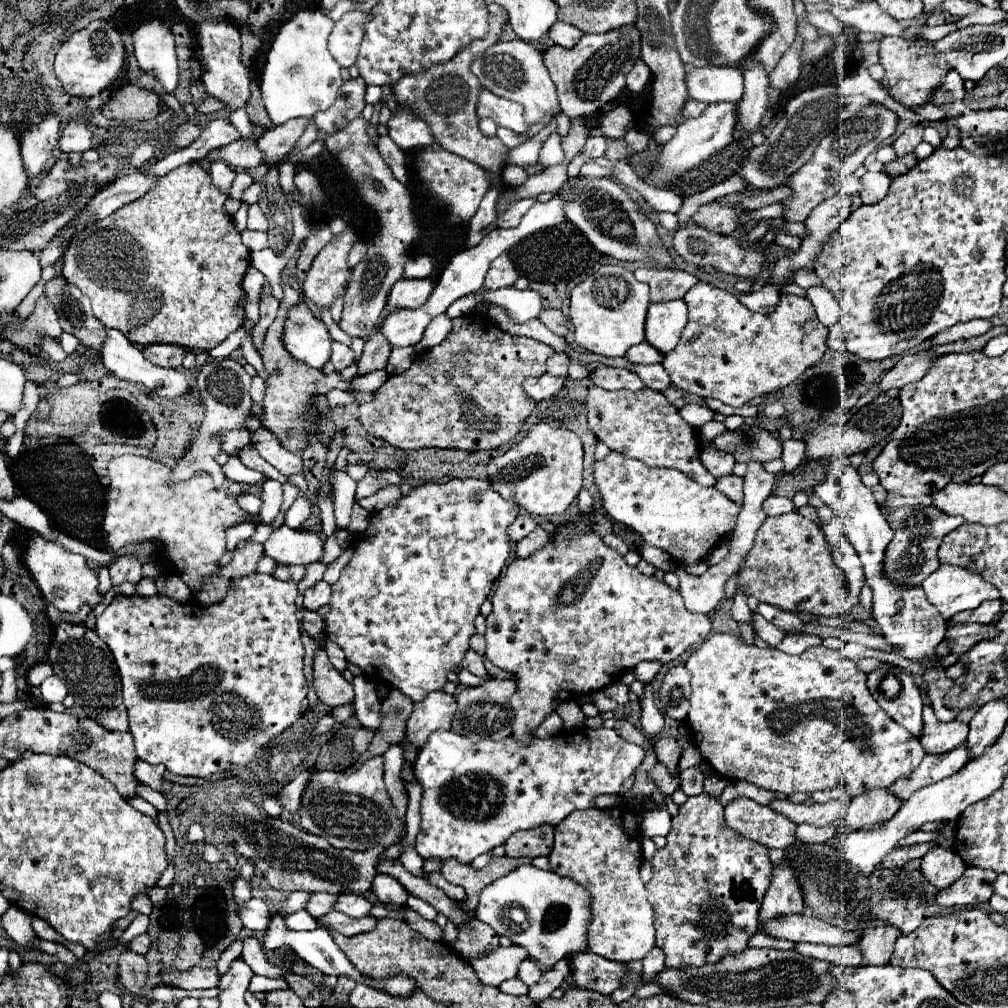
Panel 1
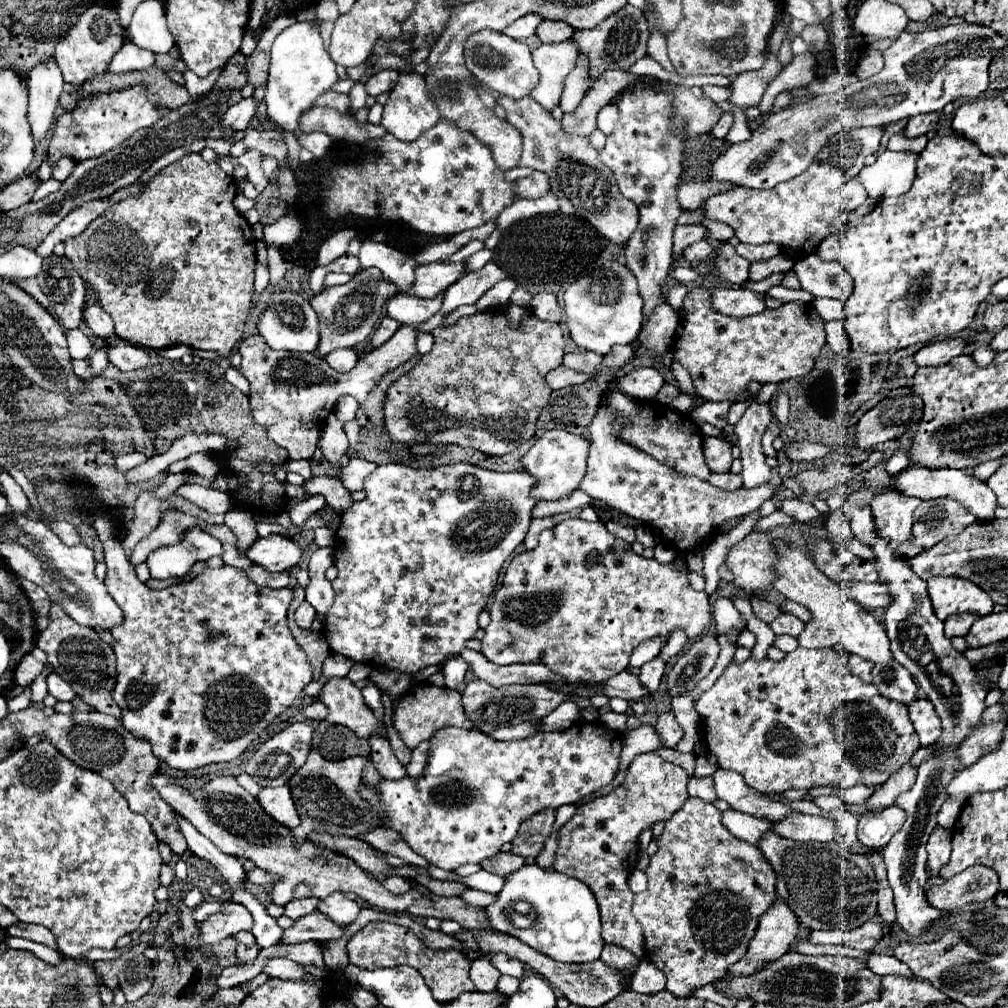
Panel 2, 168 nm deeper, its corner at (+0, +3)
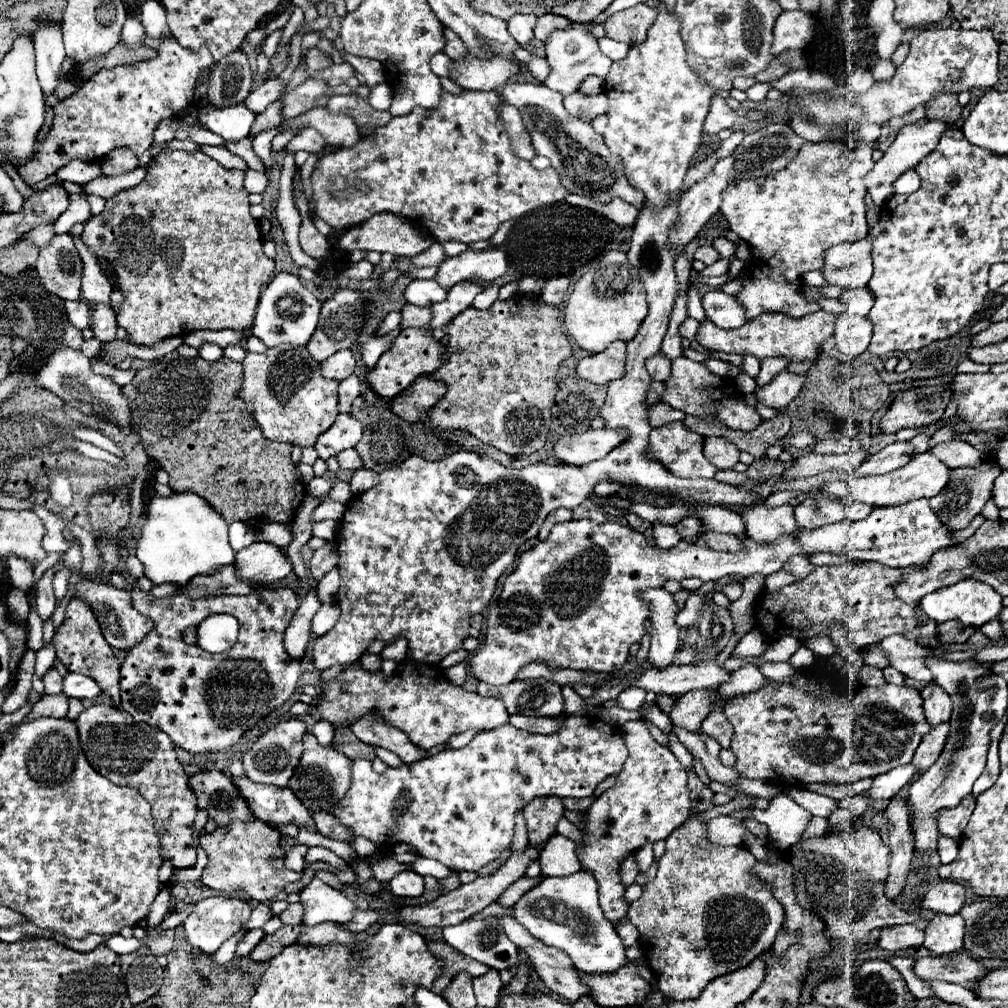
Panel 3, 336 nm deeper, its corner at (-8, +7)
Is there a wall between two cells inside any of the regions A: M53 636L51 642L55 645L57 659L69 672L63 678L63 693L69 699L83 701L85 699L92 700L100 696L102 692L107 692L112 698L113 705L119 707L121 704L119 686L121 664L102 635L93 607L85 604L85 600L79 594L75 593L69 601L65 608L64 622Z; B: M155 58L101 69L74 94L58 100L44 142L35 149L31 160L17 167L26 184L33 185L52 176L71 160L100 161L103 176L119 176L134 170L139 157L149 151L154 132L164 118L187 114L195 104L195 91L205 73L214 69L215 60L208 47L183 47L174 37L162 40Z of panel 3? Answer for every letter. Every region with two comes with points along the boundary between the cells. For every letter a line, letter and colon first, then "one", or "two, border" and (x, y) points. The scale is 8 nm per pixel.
A: two, border (69, 673), (77, 672), (90, 676), (103, 691)
B: two, border (138, 157), (128, 148), (118, 147), (110, 151), (100, 161)

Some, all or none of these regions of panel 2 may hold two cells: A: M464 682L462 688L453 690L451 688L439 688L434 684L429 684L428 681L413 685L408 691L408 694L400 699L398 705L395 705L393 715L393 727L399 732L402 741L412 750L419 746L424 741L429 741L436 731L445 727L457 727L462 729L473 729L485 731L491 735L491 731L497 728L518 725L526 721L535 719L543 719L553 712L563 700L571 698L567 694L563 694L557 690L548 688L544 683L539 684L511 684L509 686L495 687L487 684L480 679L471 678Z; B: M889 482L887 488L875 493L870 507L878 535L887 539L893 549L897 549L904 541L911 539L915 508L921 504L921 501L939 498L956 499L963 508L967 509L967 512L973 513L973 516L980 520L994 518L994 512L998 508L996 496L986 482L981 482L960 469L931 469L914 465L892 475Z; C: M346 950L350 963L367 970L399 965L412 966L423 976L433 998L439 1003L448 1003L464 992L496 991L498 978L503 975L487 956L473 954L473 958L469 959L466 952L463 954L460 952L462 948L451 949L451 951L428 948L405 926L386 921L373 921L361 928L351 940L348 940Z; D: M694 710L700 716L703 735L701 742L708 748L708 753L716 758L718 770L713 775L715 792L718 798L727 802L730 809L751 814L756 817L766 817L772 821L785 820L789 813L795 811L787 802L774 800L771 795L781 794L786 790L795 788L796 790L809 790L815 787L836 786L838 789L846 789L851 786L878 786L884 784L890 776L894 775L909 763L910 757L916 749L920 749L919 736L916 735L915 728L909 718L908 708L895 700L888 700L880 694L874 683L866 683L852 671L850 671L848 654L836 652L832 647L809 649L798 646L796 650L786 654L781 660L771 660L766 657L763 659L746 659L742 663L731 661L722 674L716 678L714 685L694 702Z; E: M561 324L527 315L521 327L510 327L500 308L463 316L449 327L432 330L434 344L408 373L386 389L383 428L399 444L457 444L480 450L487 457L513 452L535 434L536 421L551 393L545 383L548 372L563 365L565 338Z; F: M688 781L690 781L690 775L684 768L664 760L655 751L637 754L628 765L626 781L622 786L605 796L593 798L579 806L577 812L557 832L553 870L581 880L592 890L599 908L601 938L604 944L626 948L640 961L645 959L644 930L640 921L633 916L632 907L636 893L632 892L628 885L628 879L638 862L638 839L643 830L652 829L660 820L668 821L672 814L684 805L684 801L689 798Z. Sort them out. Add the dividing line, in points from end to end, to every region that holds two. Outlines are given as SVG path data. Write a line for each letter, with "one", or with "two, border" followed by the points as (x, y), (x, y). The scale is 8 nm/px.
A: two, border (460, 689), (460, 701), (463, 711), (474, 727)
B: two, border (888, 486), (892, 486), (906, 495), (918, 497), (921, 500)
C: two, border (471, 959), (468, 975), (477, 990)
D: two, border (718, 767), (737, 771), (750, 786), (761, 793), (770, 795)
E: one
F: one

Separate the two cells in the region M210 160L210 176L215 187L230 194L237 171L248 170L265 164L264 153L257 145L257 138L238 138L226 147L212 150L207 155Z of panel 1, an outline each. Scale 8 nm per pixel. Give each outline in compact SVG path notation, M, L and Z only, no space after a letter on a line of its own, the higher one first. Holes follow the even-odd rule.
M238 138L226 147L212 150L207 155L210 162L221 159L236 171L248 170L265 164L264 153L257 145L257 138Z
M218 159L211 162L209 172L215 187L220 188L220 191L229 195L230 188L233 186L232 182L237 174L236 169L231 168L227 163Z

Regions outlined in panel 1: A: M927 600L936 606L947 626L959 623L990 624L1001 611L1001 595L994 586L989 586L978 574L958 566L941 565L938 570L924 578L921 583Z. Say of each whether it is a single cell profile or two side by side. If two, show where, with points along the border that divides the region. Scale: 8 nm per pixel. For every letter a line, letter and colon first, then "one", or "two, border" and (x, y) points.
A: two, border (1000, 600), (983, 601), (975, 608), (956, 612), (946, 621)

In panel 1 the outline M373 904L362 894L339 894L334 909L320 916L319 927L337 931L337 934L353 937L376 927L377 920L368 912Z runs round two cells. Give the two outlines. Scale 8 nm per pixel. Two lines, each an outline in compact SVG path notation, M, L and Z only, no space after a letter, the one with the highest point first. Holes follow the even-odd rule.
M353 893L339 894L338 900L333 904L334 910L352 919L365 917L372 906L373 904L365 896Z
M331 909L329 913L320 916L317 921L319 927L337 931L337 934L346 937L353 937L359 933L365 933L370 929L376 927L377 920L370 915L359 917L359 919L348 918L348 915L341 914L340 912Z

